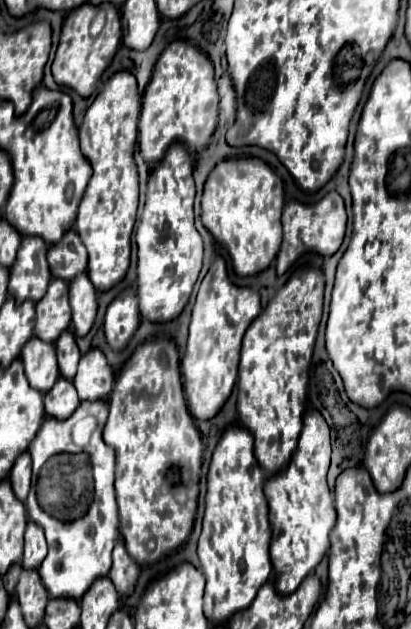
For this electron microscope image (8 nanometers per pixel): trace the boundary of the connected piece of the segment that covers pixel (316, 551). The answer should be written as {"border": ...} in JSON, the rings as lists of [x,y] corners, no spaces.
{"border":[[[319,411],[307,413],[289,467],[265,483],[271,521],[271,563],[275,569],[273,585],[279,595],[291,595],[329,551],[329,531],[335,525],[335,503],[325,479],[331,459],[329,433],[329,425]]]}

